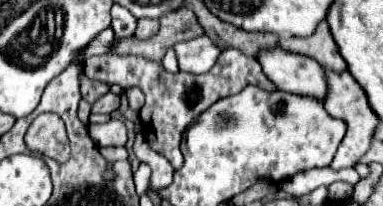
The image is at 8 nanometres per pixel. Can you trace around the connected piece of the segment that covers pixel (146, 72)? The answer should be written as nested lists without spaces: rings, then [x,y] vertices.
[[[225,49],[225,55],[219,57],[215,67],[209,73],[193,75],[193,73],[167,73],[159,61],[147,59],[147,57],[135,57],[135,55],[119,55],[115,51],[91,57],[85,61],[85,75],[89,79],[97,79],[103,83],[119,83],[119,85],[137,85],[145,93],[145,105],[139,111],[143,135],[149,143],[149,147],[161,155],[165,155],[173,169],[179,169],[183,165],[183,155],[179,151],[181,135],[185,127],[205,109],[209,109],[215,101],[239,93],[239,89],[247,85],[257,85],[261,89],[275,89],[271,81],[267,81],[263,69],[257,65],[255,57],[247,57],[239,53],[237,49]]]

